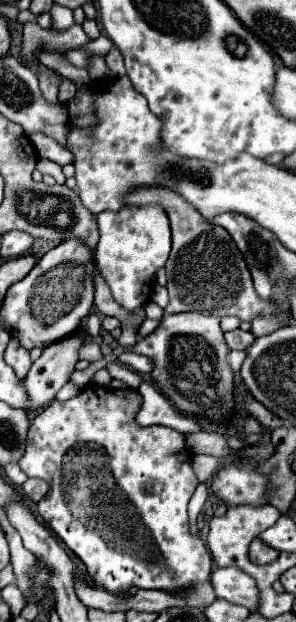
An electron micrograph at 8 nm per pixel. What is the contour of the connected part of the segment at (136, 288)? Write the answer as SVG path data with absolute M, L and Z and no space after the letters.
M123 205L119 213L99 213L99 245L97 245L97 265L107 285L111 287L113 299L127 311L145 305L151 297L155 271L161 269L171 251L171 229L167 213L161 205Z

